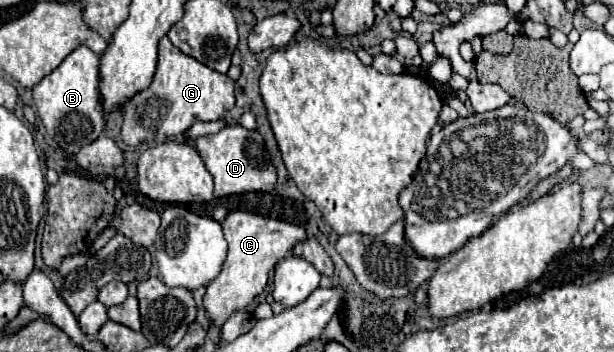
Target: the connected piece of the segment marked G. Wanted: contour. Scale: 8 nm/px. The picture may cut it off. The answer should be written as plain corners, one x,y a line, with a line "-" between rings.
162,37
158,47
158,67
152,83
122,105
122,141
132,147
146,141
162,143
184,133
196,121
222,119
232,107
234,81
228,75
206,67
194,57
184,55
170,43
168,37

